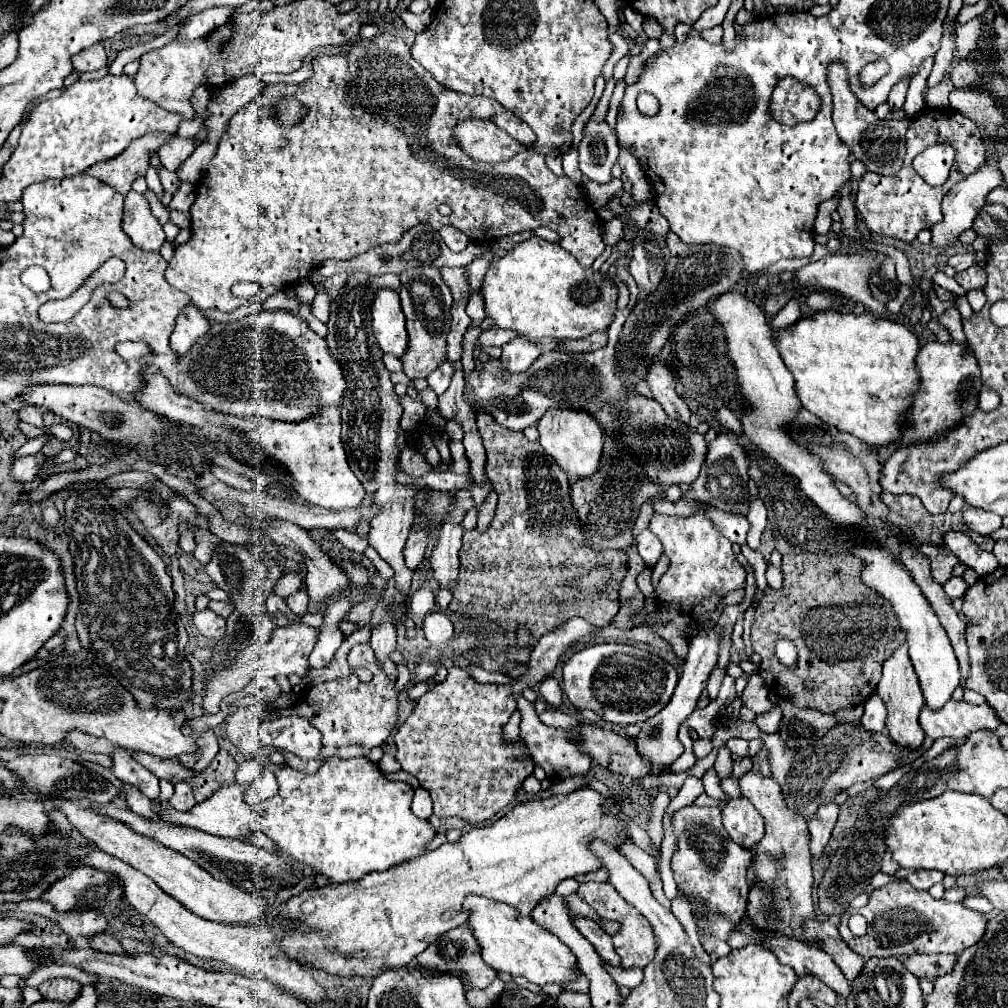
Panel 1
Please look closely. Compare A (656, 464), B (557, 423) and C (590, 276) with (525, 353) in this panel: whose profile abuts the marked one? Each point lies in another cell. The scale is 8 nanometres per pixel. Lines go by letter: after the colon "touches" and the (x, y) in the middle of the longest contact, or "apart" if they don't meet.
A: touches (519, 371)
B: apart
C: touches (530, 338)

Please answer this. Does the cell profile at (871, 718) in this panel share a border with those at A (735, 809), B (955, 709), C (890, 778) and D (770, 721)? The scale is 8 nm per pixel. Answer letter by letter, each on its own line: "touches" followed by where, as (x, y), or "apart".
A: apart
B: apart
C: apart
D: apart

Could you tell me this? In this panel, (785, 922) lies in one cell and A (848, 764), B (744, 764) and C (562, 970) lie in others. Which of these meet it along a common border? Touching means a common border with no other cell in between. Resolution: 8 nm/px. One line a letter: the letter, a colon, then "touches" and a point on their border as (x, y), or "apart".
A: touches (786, 800)
B: touches (744, 772)
C: apart

